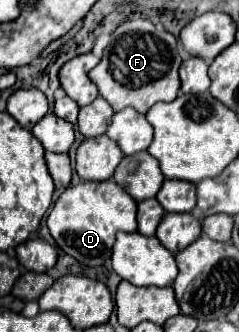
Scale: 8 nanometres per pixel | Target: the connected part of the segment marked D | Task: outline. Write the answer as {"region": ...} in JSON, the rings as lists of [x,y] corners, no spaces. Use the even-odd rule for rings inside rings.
{"region":[[[80,182],[78,186],[68,186],[62,196],[56,200],[52,212],[48,214],[48,230],[56,244],[76,258],[84,266],[102,266],[110,254],[116,240],[116,234],[122,232],[136,232],[136,200],[126,194],[116,182]]]}

